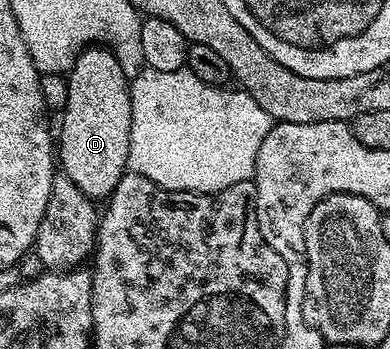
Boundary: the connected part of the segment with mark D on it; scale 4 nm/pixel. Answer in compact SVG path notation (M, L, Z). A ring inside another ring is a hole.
M88 46L79 53L74 66L67 76L69 102L61 113L63 125L57 128L57 164L62 175L69 178L89 199L103 202L121 182L129 158L129 142L133 126L133 106L131 105L131 86L128 73L121 70L115 53L107 46Z

